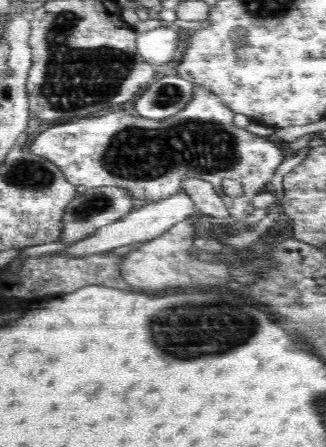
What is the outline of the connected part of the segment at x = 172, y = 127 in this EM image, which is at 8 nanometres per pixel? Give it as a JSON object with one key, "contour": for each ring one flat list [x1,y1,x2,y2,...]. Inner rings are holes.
{"contour":[[196,86,193,99,187,103,187,107,168,119,156,121,123,111,109,111,103,117,85,117,53,125,32,141,29,149,34,155,55,163,65,174,66,181,73,186,83,185,88,189,121,187,129,191,138,204,159,201,181,191,181,183,185,178,201,178,213,185,234,221,251,215,255,208,253,198,257,193,271,188,271,177,285,159,286,153,274,141,259,137,247,129,239,129,234,125,233,119,233,110,223,104,217,94,205,86],[225,181,238,181,243,186,243,194,239,197,225,194]]}

